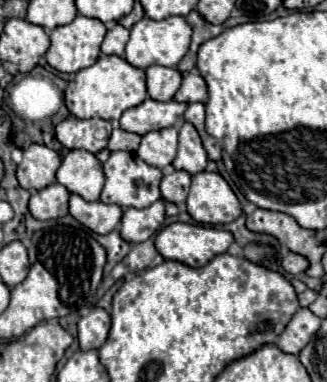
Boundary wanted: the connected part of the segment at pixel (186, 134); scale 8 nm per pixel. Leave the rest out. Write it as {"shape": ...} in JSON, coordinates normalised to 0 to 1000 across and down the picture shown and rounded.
{"shape":[[[566,319],[547,335],[547,393],[541,393],[541,408],[529,419],[529,440],[566,445],[590,461],[590,455],[609,455],[627,445],[633,419],[639,414],[633,414],[633,398],[615,377],[602,340],[590,335],[590,325]]]}

